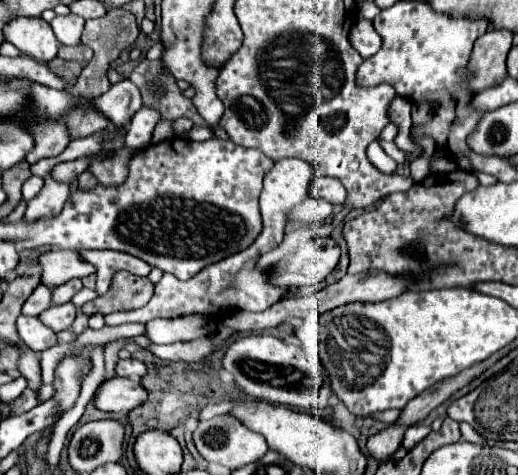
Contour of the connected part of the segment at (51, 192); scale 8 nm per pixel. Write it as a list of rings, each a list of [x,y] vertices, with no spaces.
[[[51,175],[45,179],[45,185],[41,193],[27,203],[25,211],[25,221],[37,221],[41,217],[55,217],[61,213],[65,199],[69,197],[69,185],[67,183],[57,183],[51,179]]]

